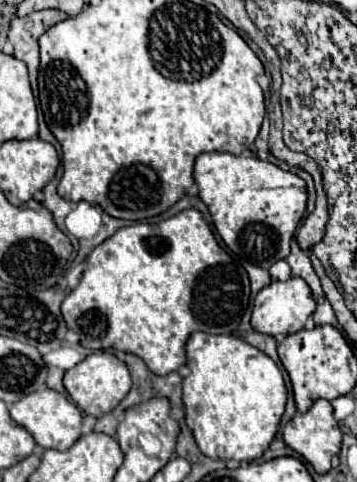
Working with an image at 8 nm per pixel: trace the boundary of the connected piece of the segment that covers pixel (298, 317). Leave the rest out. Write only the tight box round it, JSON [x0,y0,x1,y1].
[251,278,315,338]

